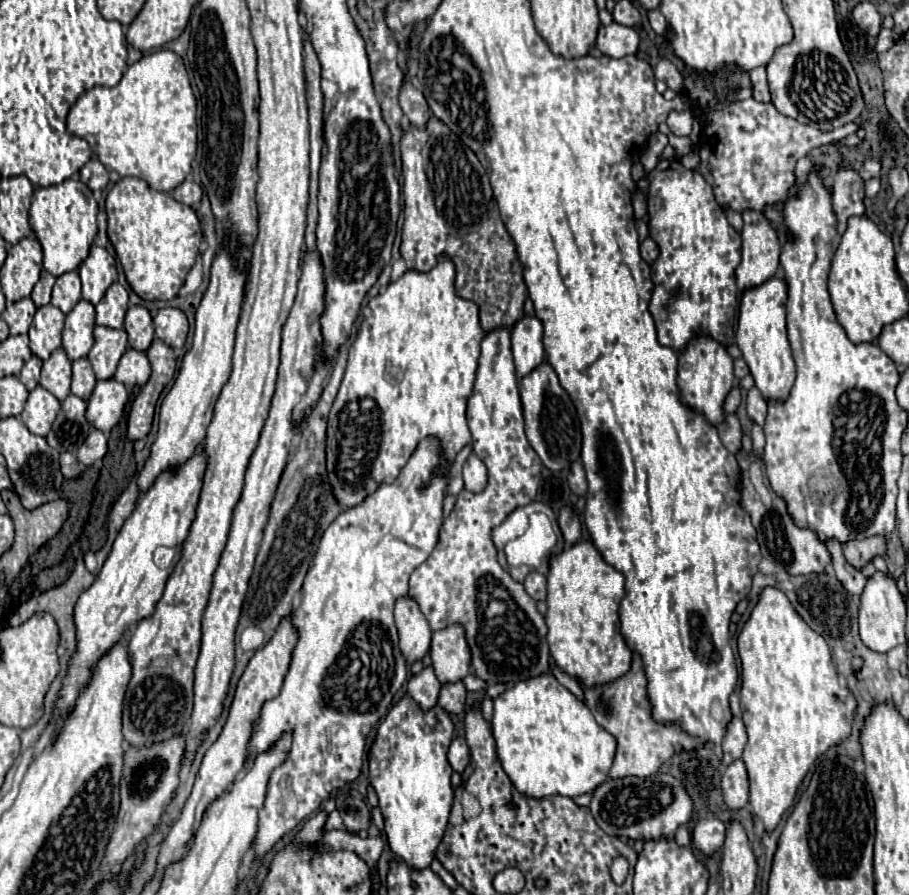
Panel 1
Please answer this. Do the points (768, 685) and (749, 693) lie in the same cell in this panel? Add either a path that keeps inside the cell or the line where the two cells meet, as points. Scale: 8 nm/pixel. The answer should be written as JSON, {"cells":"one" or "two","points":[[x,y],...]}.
{"cells":"one","points":[[755,701]]}

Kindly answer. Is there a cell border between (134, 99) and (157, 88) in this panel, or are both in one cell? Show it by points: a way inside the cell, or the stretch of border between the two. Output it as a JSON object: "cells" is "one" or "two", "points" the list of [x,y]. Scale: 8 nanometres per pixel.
{"cells":"one","points":[[149,105],[155,88]]}

